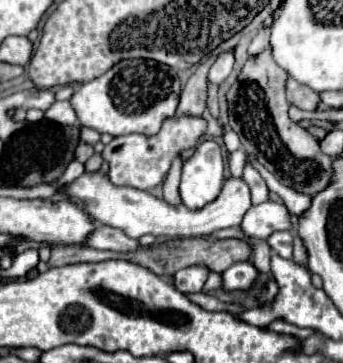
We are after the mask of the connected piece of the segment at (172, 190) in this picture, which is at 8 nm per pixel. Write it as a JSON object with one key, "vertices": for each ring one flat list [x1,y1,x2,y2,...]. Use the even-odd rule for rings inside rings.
{"vertices":[[177,155,171,163,171,169,163,181,163,199,171,205,179,205,181,203,181,195,179,195,179,179,181,179,181,167,183,167,183,157]]}

